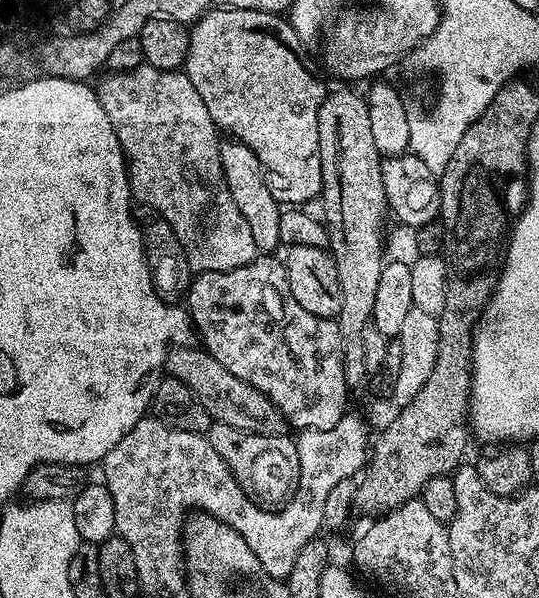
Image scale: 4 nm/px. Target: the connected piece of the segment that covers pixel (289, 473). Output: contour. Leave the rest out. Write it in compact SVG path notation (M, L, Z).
M213 423L207 432L207 438L215 453L219 453L221 460L229 467L237 484L258 504L280 504L297 490L297 482L301 476L299 453L296 442L288 434L250 435L231 425Z

